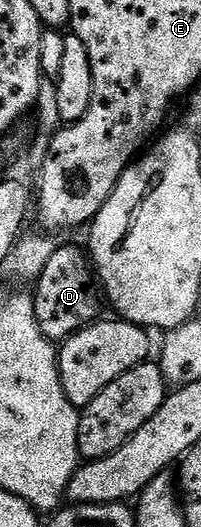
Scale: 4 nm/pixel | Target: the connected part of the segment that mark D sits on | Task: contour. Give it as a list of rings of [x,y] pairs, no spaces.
[[[63,243],[56,247],[54,254],[50,254],[50,262],[46,262],[42,274],[36,277],[34,287],[36,287],[36,292],[34,291],[32,301],[34,302],[34,314],[38,318],[38,330],[42,330],[42,334],[50,341],[69,340],[71,336],[78,334],[78,330],[101,319],[102,289],[94,275],[91,259],[83,247],[75,248],[72,244]]]

